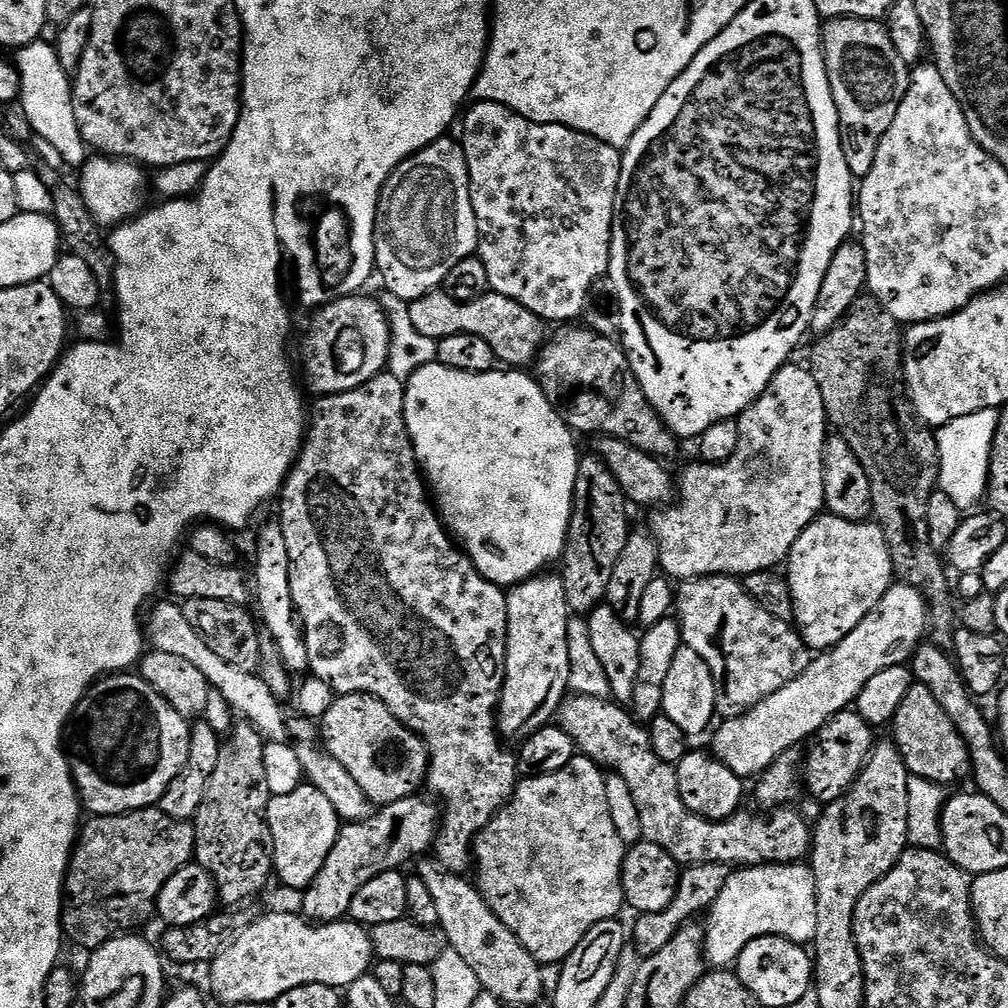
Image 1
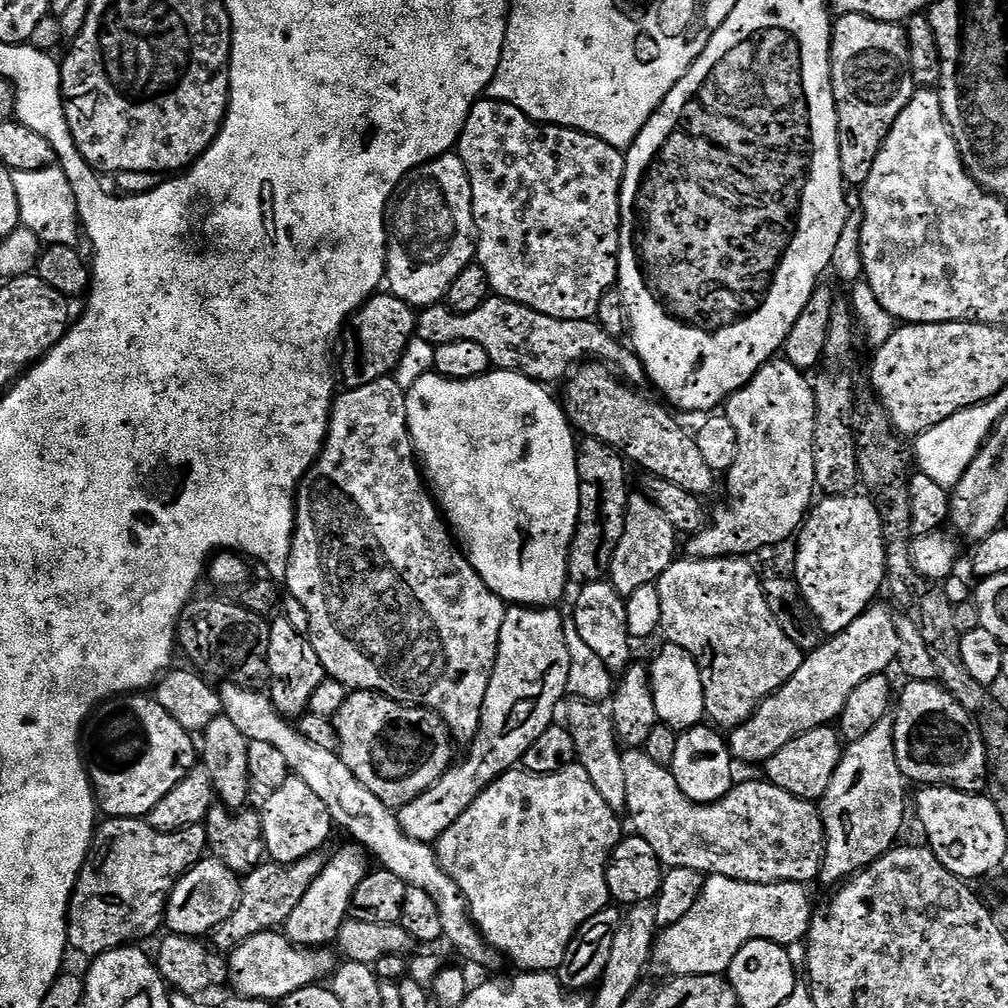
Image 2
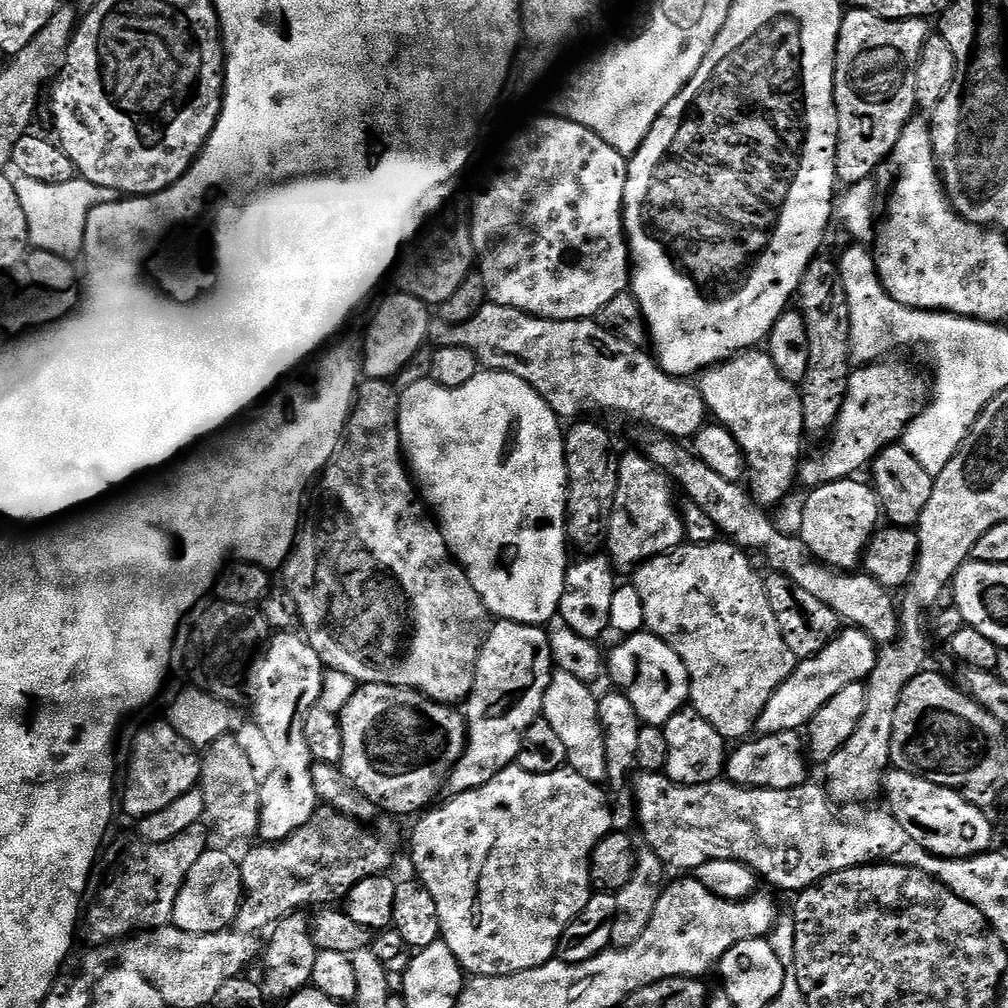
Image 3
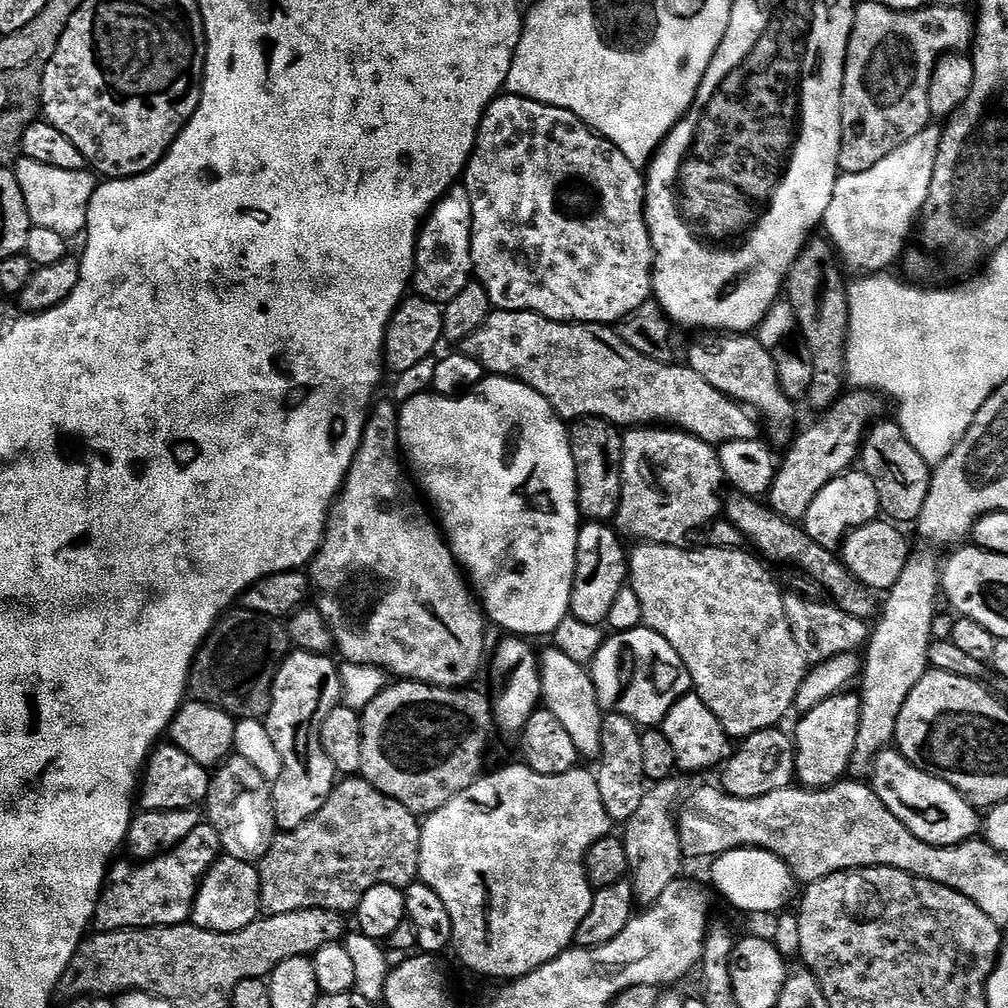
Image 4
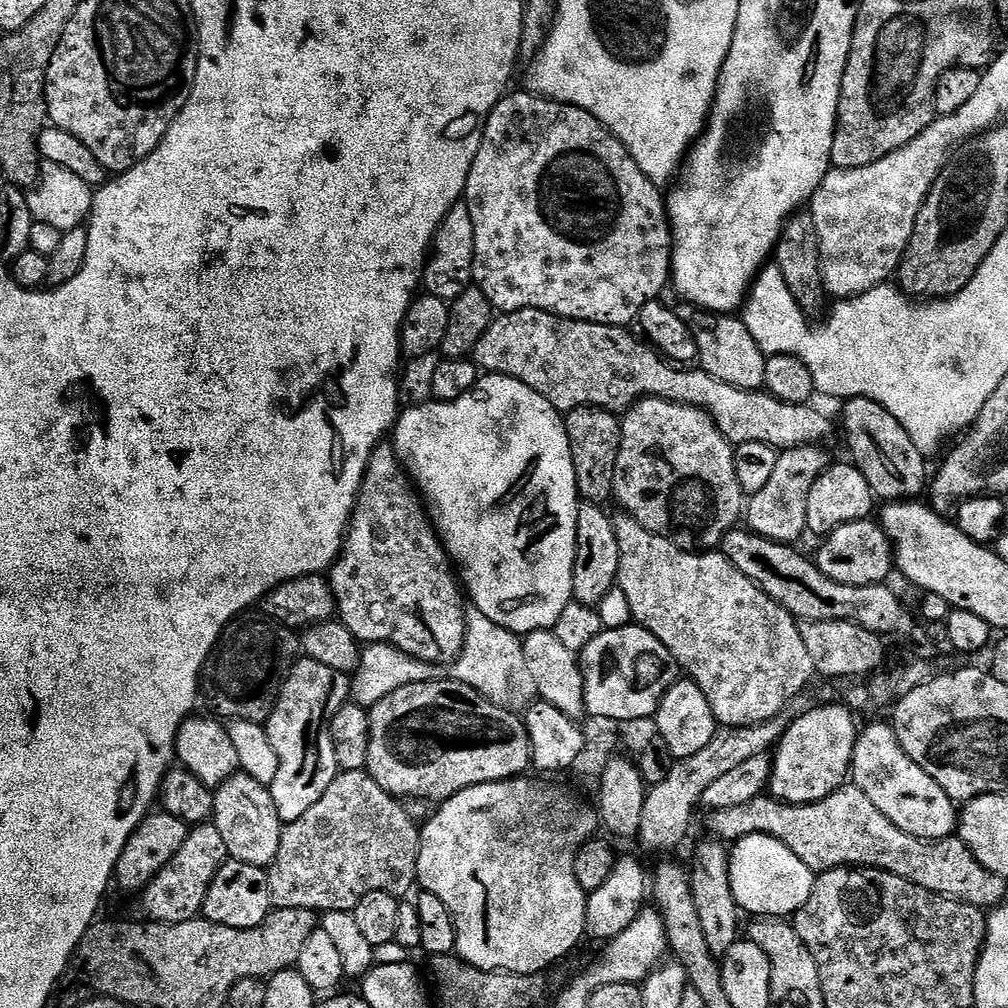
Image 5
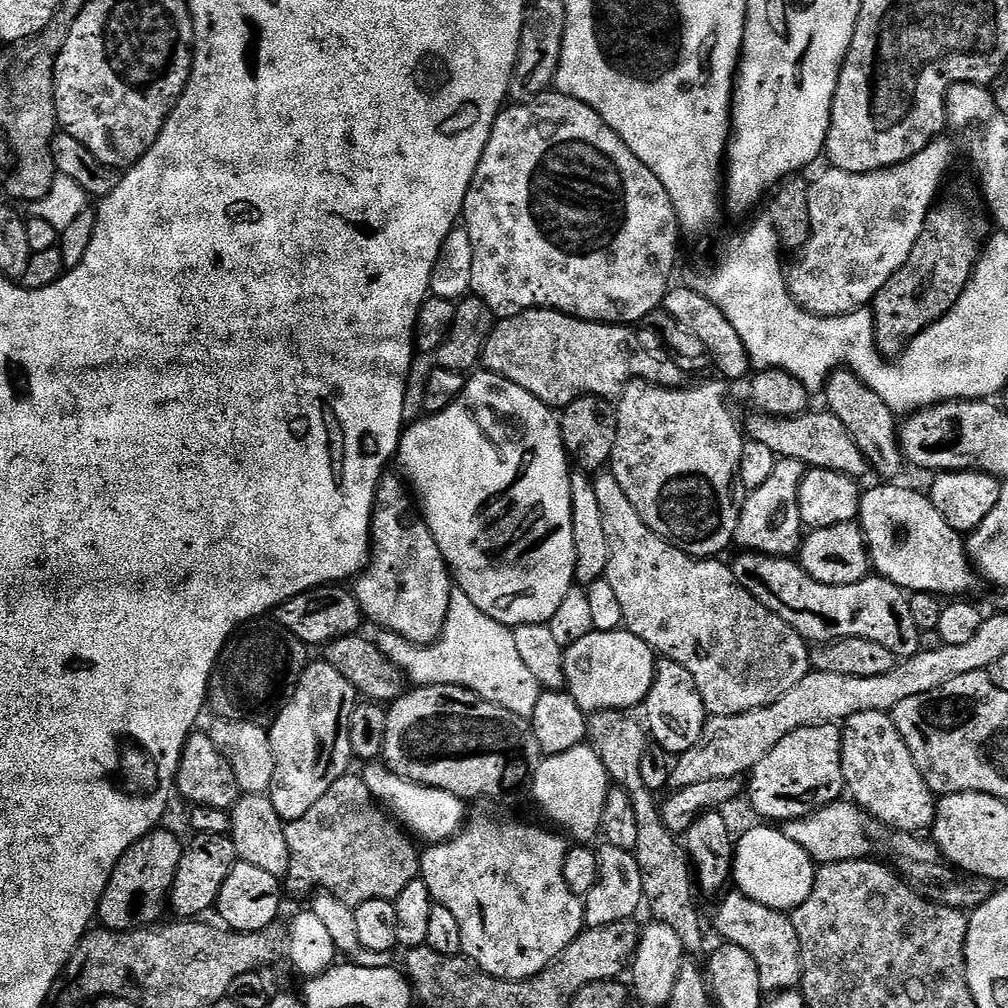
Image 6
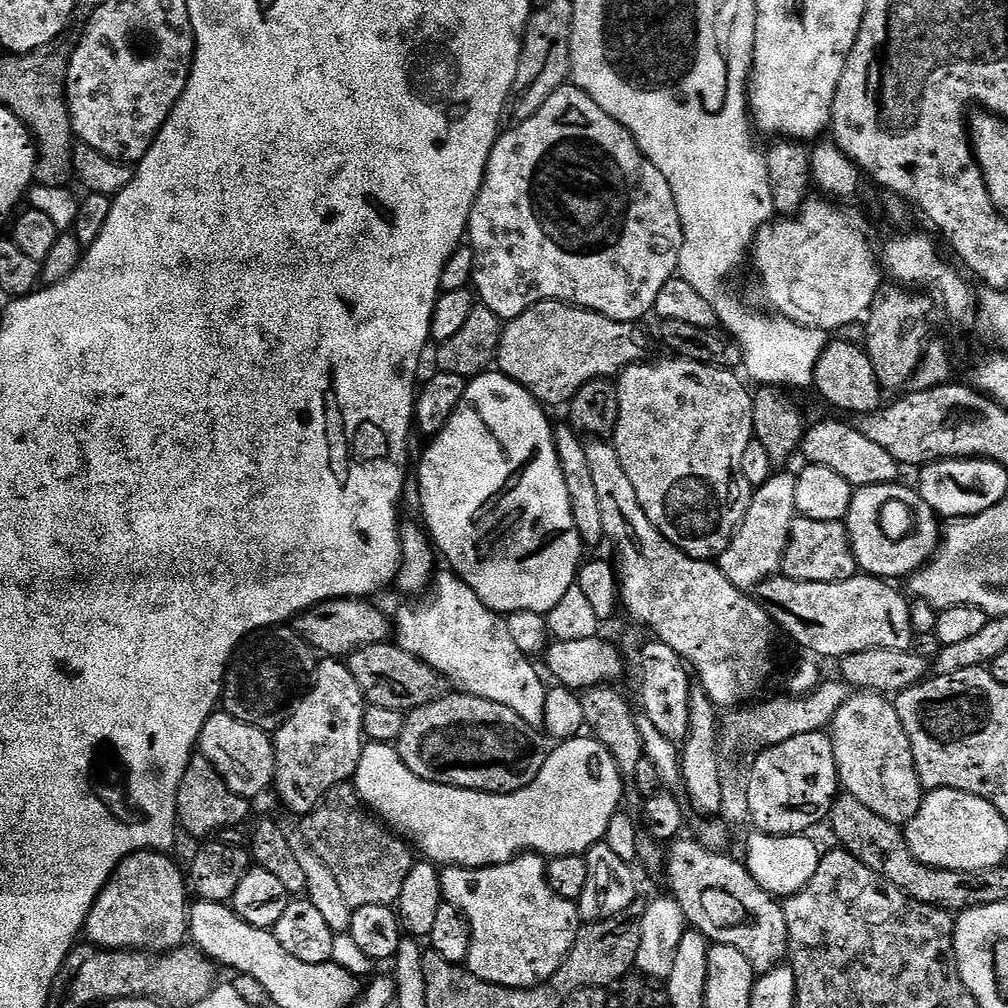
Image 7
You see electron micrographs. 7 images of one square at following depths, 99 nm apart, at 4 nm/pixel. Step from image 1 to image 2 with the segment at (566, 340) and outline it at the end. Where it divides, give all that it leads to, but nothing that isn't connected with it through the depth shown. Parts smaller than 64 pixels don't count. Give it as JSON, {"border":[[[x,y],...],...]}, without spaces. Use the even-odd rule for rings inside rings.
{"border":[[[585,362],[563,381],[562,387],[562,407],[577,433],[606,442],[621,453],[625,461],[641,464],[647,475],[675,482],[682,490],[690,490],[690,494],[708,498],[715,490],[717,473],[706,466],[695,435],[691,431],[688,433],[663,403],[647,400],[609,365]]]}

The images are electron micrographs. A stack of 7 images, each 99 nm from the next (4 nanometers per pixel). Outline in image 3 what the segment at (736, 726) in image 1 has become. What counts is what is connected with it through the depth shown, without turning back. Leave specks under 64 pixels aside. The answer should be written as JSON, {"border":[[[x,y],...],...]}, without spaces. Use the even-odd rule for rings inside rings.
{"border":[[[845,627],[817,656],[801,659],[796,669],[778,686],[778,690],[764,707],[764,712],[756,723],[756,732],[761,736],[778,734],[779,732],[794,732],[807,729],[817,716],[838,694],[838,690],[846,690],[846,686],[867,681],[874,670],[878,644],[861,628]]]}

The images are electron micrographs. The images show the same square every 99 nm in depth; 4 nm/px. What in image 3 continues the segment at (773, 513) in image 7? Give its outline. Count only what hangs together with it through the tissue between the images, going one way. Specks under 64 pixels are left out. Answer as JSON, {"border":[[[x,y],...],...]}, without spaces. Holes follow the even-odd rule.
{"border":[[[877,362],[875,364],[866,364],[860,367],[857,367],[853,371],[852,377],[848,379],[848,393],[842,404],[842,410],[838,418],[836,419],[836,426],[832,429],[830,433],[830,439],[827,441],[824,453],[821,454],[817,460],[808,460],[805,459],[800,465],[800,470],[798,473],[798,480],[801,485],[805,484],[805,489],[811,490],[822,486],[823,484],[829,484],[830,482],[838,482],[839,480],[846,480],[852,477],[855,477],[857,474],[860,474],[860,471],[867,469],[871,465],[872,461],[876,459],[878,453],[882,451],[883,448],[888,448],[890,445],[897,443],[903,437],[904,432],[910,426],[910,422],[914,422],[914,418],[924,409],[925,404],[928,403],[930,399],[930,380],[923,376],[920,372],[915,372],[908,364],[888,364],[892,362]]]}

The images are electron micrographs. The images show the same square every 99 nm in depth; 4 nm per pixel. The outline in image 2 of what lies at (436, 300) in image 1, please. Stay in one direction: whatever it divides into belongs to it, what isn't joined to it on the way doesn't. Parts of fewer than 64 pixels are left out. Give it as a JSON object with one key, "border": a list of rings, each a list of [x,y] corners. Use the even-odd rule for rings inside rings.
{"border":[[[495,294],[488,297],[478,310],[470,310],[470,314],[458,314],[451,312],[447,303],[432,304],[429,308],[419,309],[416,318],[416,336],[427,344],[445,344],[446,342],[478,342],[482,350],[490,358],[492,368],[506,372],[520,372],[523,376],[529,376],[545,386],[552,386],[552,383],[563,381],[577,366],[588,362],[603,362],[614,366],[615,371],[627,383],[633,386],[640,386],[645,383],[644,363],[637,358],[631,347],[620,345],[621,341],[602,330],[595,319],[590,320],[559,320],[550,318],[546,314],[538,314],[538,310],[530,310],[513,300],[503,300]]]}

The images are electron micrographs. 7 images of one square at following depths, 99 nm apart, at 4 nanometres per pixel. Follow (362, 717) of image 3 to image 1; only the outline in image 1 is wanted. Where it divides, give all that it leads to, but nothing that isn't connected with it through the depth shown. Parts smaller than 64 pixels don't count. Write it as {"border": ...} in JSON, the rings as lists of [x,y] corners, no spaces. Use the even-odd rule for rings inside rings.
{"border":[[[355,692],[349,696],[337,695],[336,701],[326,710],[326,714],[318,722],[320,728],[320,740],[324,751],[330,753],[350,775],[354,782],[362,786],[362,794],[376,806],[383,806],[390,802],[398,802],[398,798],[417,795],[425,787],[428,778],[428,748],[421,736],[417,736],[403,724],[378,698],[371,696],[369,692]]]}

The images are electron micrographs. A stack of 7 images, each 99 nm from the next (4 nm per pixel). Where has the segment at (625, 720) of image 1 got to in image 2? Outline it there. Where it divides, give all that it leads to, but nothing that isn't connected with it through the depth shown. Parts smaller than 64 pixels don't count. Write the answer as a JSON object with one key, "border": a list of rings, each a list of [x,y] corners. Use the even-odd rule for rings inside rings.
{"border":[[[643,750],[625,751],[622,755],[622,770],[626,773],[626,816],[632,819],[632,824],[636,827],[633,828],[635,835],[646,838],[646,842],[650,842],[650,847],[653,848],[654,854],[658,854],[665,869],[685,867],[708,876],[725,876],[751,884],[802,884],[808,886],[811,885],[811,880],[815,881],[819,877],[820,867],[824,864],[824,819],[820,817],[819,807],[813,801],[798,798],[794,794],[760,779],[761,781],[748,780],[745,784],[737,783],[728,792],[726,798],[713,804],[695,804],[686,798],[686,794],[682,794],[682,790],[678,790],[678,782],[674,782],[672,769],[658,766],[658,762],[654,762],[654,758],[650,758],[650,754],[646,754]]]}

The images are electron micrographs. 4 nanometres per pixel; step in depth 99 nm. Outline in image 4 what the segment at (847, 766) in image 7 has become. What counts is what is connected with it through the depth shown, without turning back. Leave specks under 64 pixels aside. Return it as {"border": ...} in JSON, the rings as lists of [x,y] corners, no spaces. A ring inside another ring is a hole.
{"border":[[[885,750],[870,769],[870,787],[882,798],[886,810],[930,846],[954,846],[973,839],[981,831],[982,816],[950,782],[934,778],[914,766],[898,750]]]}

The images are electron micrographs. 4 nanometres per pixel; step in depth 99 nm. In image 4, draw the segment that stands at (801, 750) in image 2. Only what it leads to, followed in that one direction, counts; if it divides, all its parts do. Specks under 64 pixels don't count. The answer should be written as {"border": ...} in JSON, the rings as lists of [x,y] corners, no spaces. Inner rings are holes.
{"border":[[[777,726],[758,730],[739,741],[740,749],[733,751],[723,765],[719,787],[734,798],[762,798],[774,790],[793,787],[796,780],[796,745],[793,737]]]}

